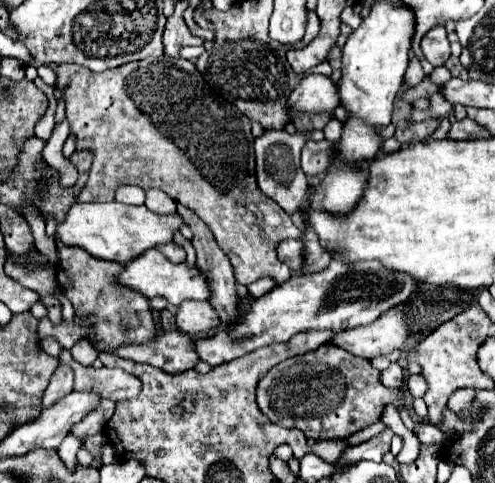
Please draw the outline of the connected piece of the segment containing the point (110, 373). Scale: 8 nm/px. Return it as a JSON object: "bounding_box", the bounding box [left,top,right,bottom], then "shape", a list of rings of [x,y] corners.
{"bounding_box":[58,350,140,402],"shape":[[[62,350],[58,356],[60,362],[70,364],[74,370],[74,390],[100,390],[102,398],[108,398],[112,402],[118,400],[130,400],[140,394],[140,380],[120,368],[92,368],[78,364],[70,350]]]}

